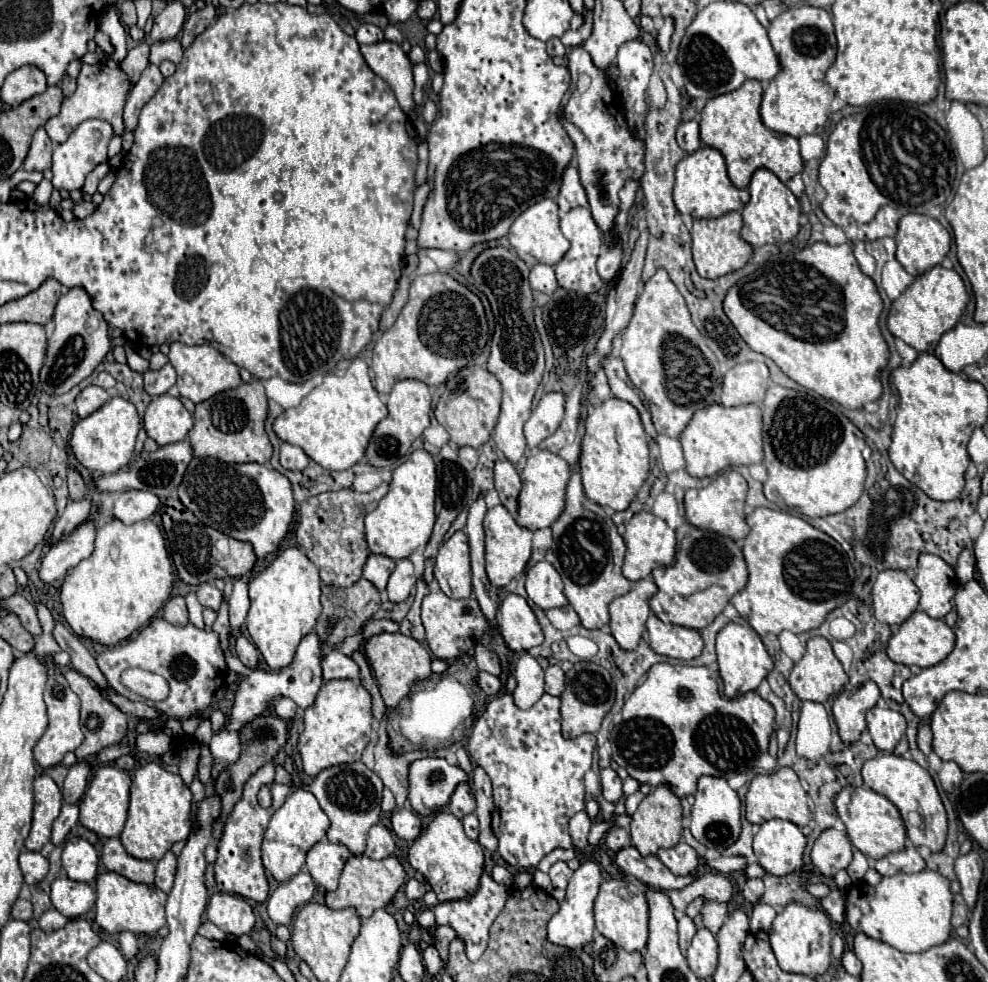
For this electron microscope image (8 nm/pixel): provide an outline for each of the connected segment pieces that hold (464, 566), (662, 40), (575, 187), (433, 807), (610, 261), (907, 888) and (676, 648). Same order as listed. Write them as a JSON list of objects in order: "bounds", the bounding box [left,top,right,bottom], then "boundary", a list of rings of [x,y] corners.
[{"bounds":[434,532,471,598],"boundary":[[[455,532],[443,546],[435,558],[434,577],[441,590],[449,598],[469,598],[471,588],[471,566],[469,566],[469,544],[465,532]]]},{"bounds":[657,22,673,52],"boundary":[[[663,22],[663,28],[659,28],[657,30],[657,46],[659,46],[659,50],[661,52],[667,52],[669,50],[669,40],[671,40],[671,30],[673,30],[673,26],[671,26],[671,22]]]},{"bounds":[557,164,587,214],"boundary":[[[573,164],[563,174],[563,184],[561,184],[561,192],[557,196],[557,204],[559,204],[561,214],[565,214],[577,206],[587,206],[587,196],[583,194],[583,186],[579,182],[579,176],[577,176],[577,170]]]},{"bounds":[409,758,467,816],"boundary":[[[419,758],[409,764],[409,802],[421,816],[435,814],[439,808],[449,804],[455,788],[467,780],[467,772],[455,764],[449,764],[445,758]]]},{"bounds":[597,244,623,280],"boundary":[[[621,244],[603,248],[603,254],[599,256],[599,262],[597,262],[597,272],[603,280],[613,280],[617,276],[619,268],[621,268],[621,256],[623,256]]]},{"bounds":[845,870,953,952],"boundary":[[[923,870],[917,874],[895,874],[883,878],[875,888],[871,890],[867,886],[851,886],[845,894],[845,916],[849,926],[855,932],[865,932],[867,936],[887,942],[889,946],[901,950],[901,952],[923,952],[931,946],[937,946],[939,942],[945,942],[951,934],[951,900],[953,894],[949,890],[949,880],[933,870]]]},{"bounds":[647,614,703,660],"boundary":[[[655,614],[647,620],[649,644],[657,654],[665,654],[679,660],[693,660],[703,650],[703,638],[693,628],[661,622]]]}]

